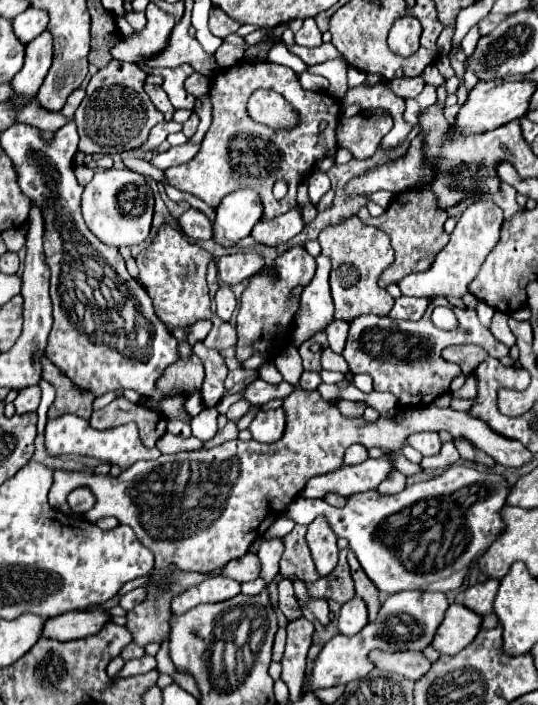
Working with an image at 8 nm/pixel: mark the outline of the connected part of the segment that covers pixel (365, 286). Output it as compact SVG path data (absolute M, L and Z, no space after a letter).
M352 215L340 225L324 229L318 237L318 243L322 245L322 253L332 261L330 289L336 305L334 317L352 321L356 315L362 313L388 315L394 305L394 297L386 289L378 287L378 277L394 259L390 237L376 227L364 225L356 215Z

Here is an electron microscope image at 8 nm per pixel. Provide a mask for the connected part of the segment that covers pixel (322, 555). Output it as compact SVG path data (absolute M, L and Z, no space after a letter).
M316 517L308 525L306 541L308 541L308 547L312 551L316 571L320 575L328 575L338 563L338 547L336 547L336 535L328 527L326 519Z

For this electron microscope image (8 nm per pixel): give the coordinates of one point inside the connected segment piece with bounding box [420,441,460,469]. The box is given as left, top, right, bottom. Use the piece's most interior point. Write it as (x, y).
(448, 455)

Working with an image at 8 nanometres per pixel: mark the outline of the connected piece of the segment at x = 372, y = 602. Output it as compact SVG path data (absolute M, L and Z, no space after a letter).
M352 551L348 553L348 563L350 563L350 571L352 571L352 579L356 585L356 595L366 603L368 607L368 623L372 623L380 611L380 601L378 601L378 589L376 585L364 575L358 559L352 555Z

